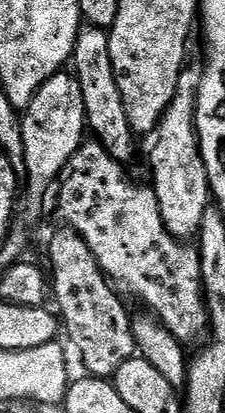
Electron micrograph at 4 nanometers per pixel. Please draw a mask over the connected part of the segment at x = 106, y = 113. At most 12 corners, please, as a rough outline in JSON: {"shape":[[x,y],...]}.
{"shape":[[102,27],[80,30],[73,74],[88,128],[117,162],[137,135],[117,89]]}

